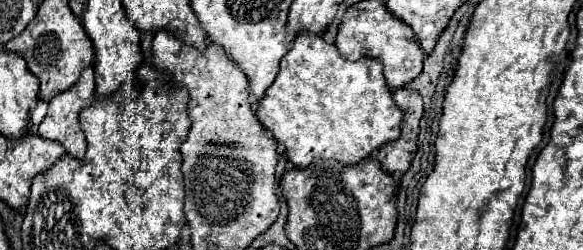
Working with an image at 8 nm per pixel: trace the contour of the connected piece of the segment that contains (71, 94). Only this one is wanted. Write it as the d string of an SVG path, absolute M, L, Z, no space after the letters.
M87 67L83 69L73 89L57 93L49 101L47 115L39 125L39 135L59 141L69 155L83 159L87 141L79 125L79 109L89 101L93 101L93 97L95 97L93 67Z

